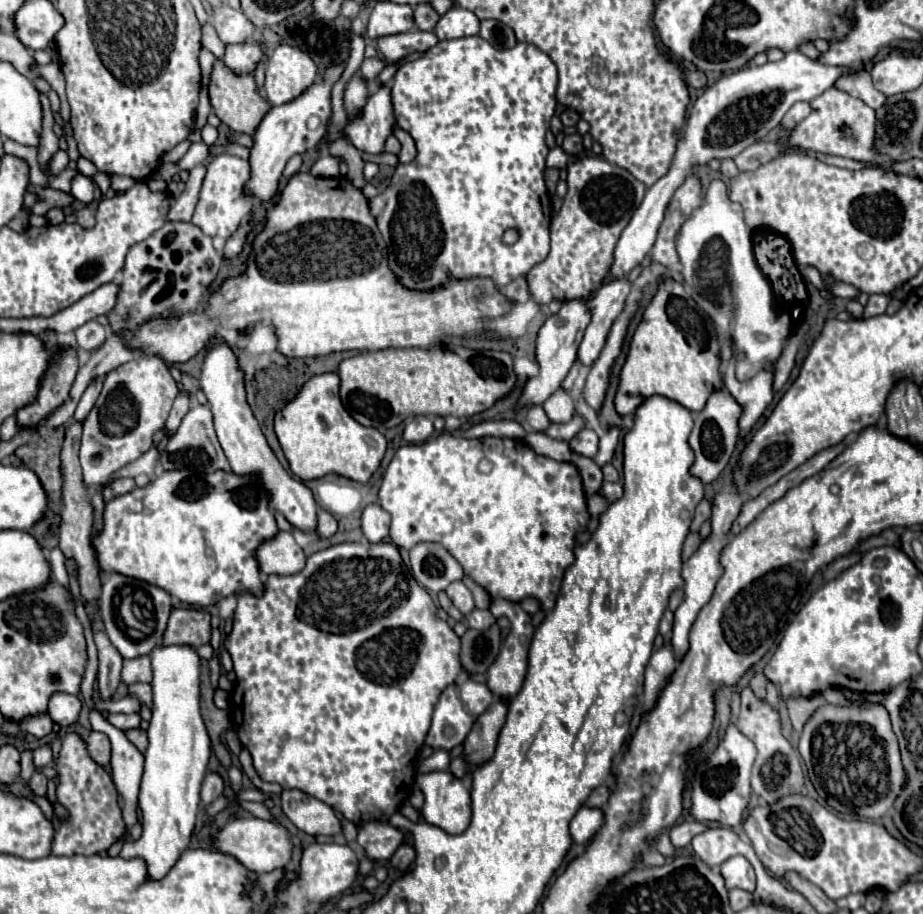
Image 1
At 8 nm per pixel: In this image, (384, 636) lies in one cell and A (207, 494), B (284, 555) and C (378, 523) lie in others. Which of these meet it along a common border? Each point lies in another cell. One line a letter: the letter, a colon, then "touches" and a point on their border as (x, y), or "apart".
A: touches (253, 593)
B: touches (291, 573)
C: touches (373, 541)

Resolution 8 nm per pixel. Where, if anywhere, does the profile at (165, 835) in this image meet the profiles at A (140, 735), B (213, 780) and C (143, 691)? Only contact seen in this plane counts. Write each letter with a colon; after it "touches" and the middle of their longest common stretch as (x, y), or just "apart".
A: touches (147, 741)
B: touches (201, 787)
C: touches (151, 695)

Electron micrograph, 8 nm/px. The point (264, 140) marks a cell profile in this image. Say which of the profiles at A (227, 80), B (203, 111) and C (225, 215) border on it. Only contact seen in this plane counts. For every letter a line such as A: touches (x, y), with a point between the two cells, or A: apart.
A: touches (260, 120)
B: apart
C: touches (246, 182)

